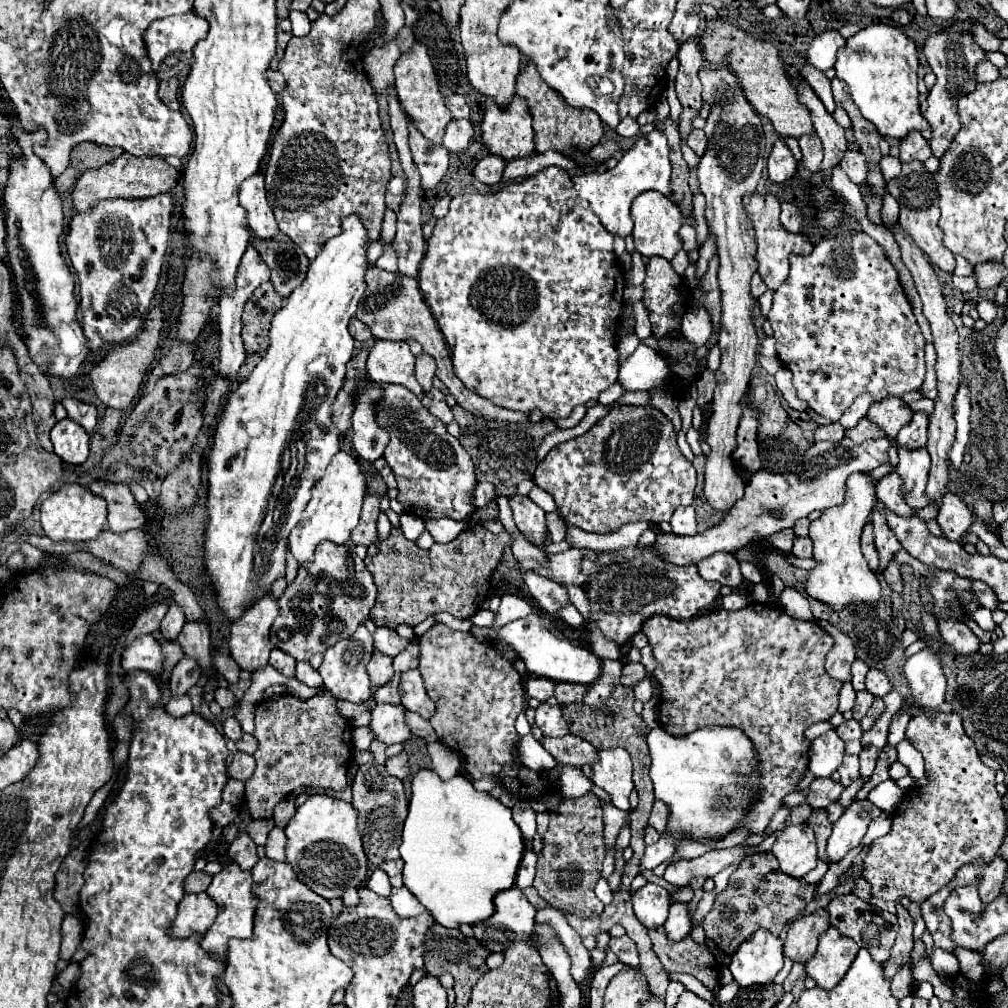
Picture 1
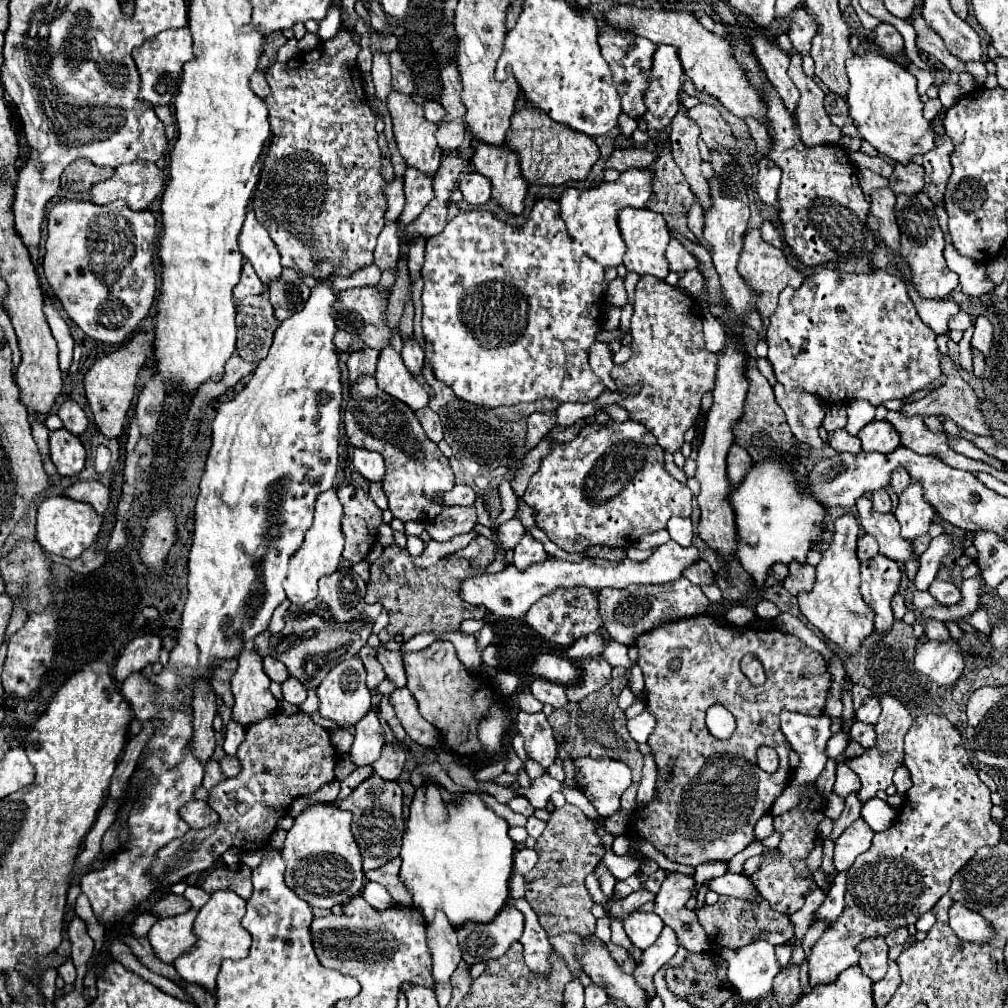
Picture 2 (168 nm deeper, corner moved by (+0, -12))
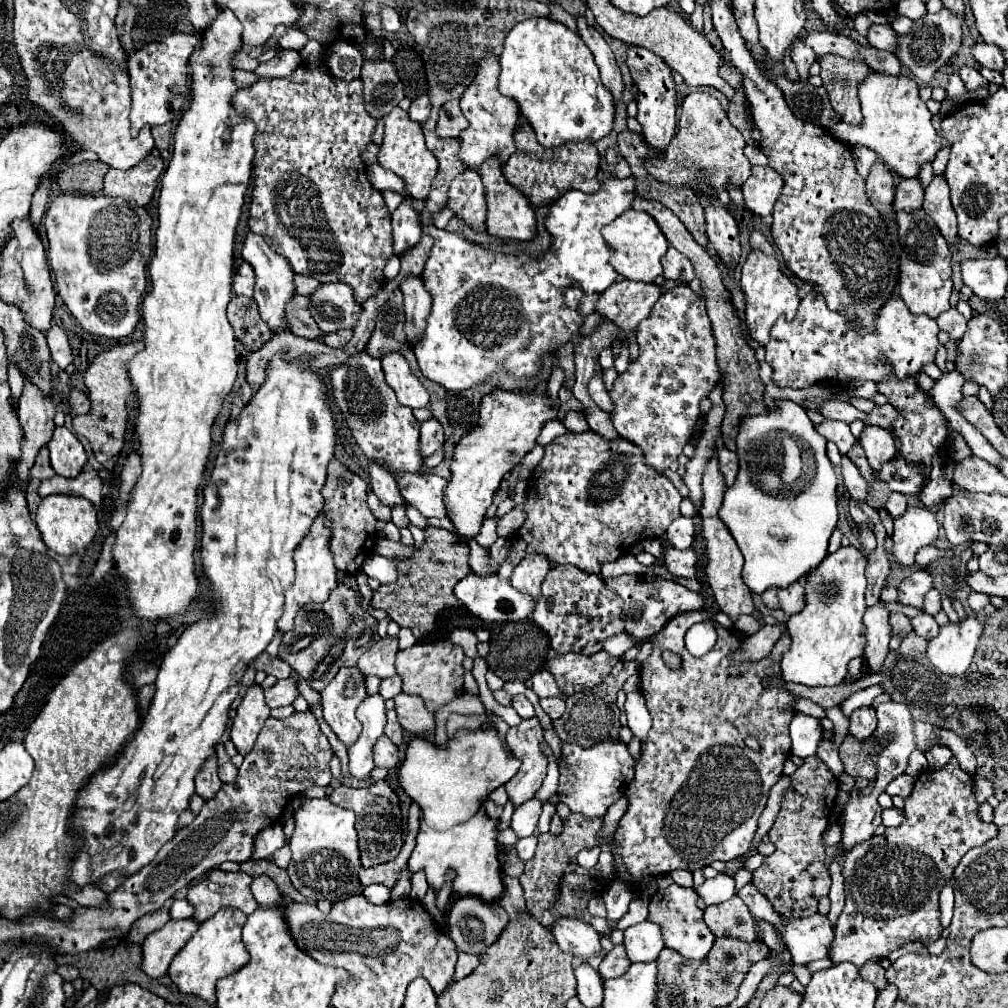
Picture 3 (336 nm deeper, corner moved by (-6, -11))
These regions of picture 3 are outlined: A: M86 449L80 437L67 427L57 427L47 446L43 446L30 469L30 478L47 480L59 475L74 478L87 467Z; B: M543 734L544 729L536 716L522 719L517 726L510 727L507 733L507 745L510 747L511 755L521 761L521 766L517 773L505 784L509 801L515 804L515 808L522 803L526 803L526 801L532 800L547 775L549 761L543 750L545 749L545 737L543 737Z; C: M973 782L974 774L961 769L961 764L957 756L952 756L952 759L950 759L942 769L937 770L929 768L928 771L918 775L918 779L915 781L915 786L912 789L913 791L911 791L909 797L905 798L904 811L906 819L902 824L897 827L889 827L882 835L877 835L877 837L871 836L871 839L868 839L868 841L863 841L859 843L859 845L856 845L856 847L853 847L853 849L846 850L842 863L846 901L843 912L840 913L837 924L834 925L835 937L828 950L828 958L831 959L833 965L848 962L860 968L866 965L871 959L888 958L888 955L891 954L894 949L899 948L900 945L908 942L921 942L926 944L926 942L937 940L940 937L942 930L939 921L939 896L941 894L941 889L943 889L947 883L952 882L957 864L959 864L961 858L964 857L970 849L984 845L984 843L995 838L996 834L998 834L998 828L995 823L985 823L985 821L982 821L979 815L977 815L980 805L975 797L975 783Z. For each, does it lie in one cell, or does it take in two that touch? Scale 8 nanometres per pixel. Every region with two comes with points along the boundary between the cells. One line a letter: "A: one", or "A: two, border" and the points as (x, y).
A: two, border (46, 446), (49, 453), (50, 467), (55, 473)
B: one
C: one

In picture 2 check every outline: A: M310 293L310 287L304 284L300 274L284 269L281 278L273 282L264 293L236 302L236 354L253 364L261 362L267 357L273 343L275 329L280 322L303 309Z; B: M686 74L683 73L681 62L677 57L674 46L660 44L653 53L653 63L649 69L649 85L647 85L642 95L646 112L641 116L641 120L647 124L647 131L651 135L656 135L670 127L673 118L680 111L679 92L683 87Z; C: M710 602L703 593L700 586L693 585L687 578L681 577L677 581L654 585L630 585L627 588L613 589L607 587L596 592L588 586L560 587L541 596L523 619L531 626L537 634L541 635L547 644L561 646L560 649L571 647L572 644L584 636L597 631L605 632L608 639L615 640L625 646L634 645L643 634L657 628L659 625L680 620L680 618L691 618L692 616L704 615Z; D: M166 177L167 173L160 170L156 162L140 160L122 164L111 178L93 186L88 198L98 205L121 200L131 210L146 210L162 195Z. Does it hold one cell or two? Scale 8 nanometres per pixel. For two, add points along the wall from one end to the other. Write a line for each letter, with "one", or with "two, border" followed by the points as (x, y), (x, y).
A: two, border (267, 290), (274, 318), (278, 324)
B: one
C: two, border (597, 592), (598, 614), (603, 622), (603, 630)
D: one

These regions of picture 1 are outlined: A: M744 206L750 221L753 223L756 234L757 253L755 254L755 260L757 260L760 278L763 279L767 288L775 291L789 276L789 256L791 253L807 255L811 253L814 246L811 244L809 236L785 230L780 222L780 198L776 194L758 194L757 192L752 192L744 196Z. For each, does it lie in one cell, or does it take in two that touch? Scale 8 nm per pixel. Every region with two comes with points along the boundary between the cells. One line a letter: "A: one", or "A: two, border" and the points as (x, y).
A: one

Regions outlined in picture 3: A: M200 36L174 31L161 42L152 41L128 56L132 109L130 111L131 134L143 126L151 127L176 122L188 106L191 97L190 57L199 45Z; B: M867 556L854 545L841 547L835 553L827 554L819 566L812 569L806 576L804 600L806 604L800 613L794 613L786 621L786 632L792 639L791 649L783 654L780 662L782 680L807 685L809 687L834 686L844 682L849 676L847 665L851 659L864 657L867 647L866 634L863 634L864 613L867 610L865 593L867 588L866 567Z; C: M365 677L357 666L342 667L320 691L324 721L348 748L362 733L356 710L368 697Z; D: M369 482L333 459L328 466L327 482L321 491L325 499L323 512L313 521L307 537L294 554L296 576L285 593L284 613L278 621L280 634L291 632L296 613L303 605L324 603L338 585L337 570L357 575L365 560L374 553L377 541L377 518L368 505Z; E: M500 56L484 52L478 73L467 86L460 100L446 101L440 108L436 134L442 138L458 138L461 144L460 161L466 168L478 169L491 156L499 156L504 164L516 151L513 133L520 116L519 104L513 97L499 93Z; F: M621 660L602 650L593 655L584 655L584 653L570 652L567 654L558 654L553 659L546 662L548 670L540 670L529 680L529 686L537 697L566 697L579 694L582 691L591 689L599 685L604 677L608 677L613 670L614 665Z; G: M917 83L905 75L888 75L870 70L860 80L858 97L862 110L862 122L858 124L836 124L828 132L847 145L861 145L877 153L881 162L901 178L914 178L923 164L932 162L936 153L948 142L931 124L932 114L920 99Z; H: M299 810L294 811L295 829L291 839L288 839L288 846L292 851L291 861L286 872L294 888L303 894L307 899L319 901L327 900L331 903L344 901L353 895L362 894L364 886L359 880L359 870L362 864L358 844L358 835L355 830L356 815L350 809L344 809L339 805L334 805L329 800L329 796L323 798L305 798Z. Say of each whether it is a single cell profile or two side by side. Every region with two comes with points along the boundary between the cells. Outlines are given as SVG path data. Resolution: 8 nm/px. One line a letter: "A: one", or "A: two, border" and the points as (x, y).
A: one
B: one
C: one
D: two, border (322, 513), (330, 520), (331, 535), (329, 545), (333, 554), (334, 565), (338, 569)
E: two, border (460, 100), (459, 106), (468, 120), (468, 124), (458, 137)
F: two, border (548, 670), (556, 683), (565, 696)
G: one
H: one

